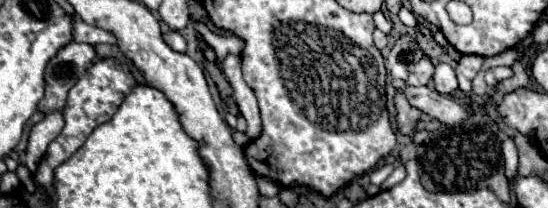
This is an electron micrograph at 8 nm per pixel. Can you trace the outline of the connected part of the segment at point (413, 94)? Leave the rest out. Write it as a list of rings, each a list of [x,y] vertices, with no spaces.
[[[396,79],[394,81],[394,87],[404,91],[404,95],[408,97],[410,105],[416,107],[418,111],[438,119],[440,123],[446,123],[446,125],[458,125],[466,115],[470,115],[472,111],[458,105],[450,95],[442,95],[426,85],[420,85],[420,87],[406,87],[404,81]]]

